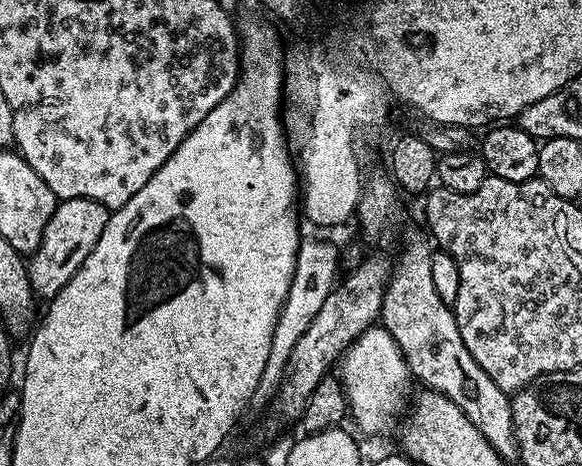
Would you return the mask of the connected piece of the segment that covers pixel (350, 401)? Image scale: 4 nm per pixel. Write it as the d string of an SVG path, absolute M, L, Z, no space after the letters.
M374 324L346 348L339 359L339 370L340 366L339 381L345 392L347 410L357 421L358 428L365 434L389 434L392 430L394 433L398 429L403 407L411 398L409 365L403 352L399 352L399 344L395 344L384 326Z

